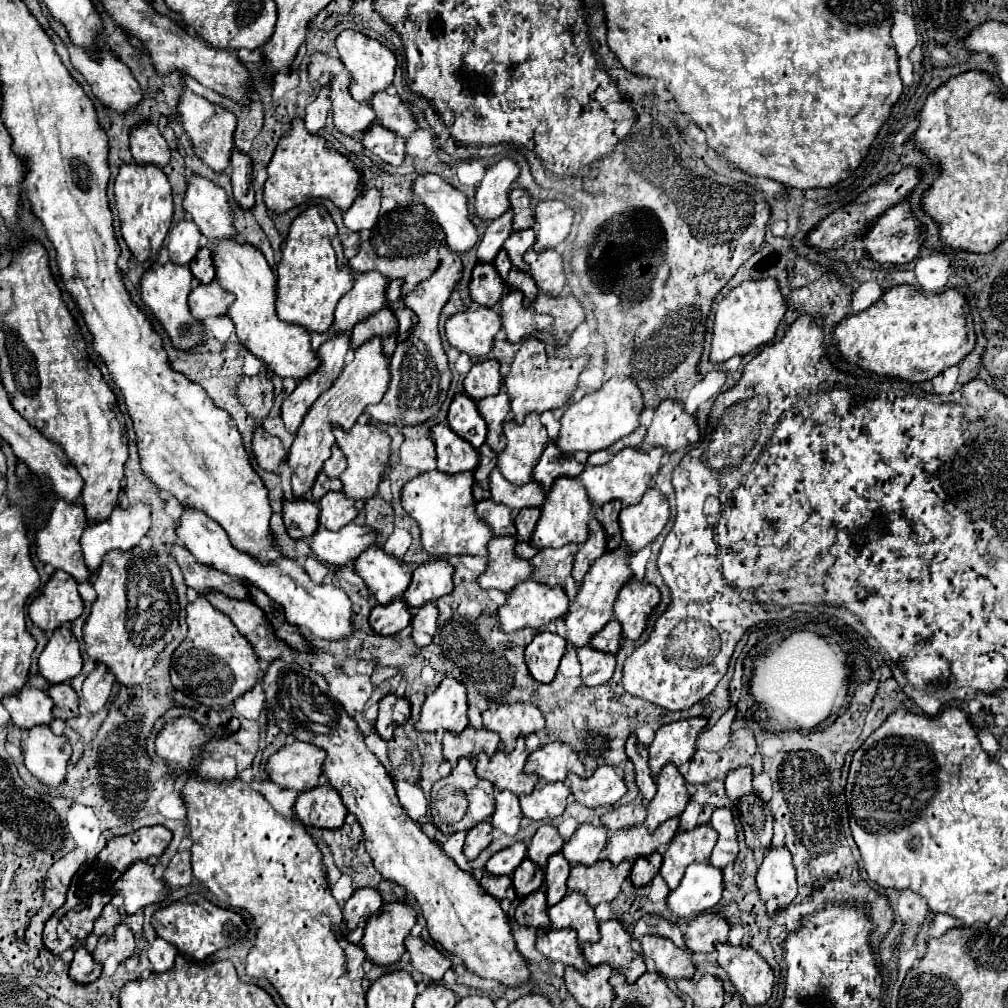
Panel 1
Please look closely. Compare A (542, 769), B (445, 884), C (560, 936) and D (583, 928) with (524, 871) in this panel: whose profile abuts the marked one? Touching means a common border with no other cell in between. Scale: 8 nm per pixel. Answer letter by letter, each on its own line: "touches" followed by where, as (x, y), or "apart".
A: apart
B: apart
C: apart
D: apart

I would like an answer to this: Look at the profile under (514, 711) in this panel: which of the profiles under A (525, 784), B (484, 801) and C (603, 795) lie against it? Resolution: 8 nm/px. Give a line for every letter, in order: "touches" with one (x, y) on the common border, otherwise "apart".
A: touches (515, 744)
B: apart
C: apart

